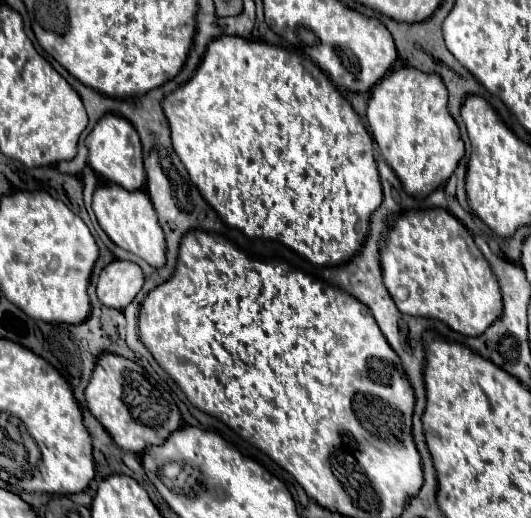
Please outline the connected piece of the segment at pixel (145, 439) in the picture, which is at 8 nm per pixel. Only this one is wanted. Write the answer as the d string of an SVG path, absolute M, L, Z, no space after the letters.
M103 353L97 359L85 397L93 417L109 431L121 449L131 453L141 453L149 445L161 445L181 425L181 413L167 385L121 355Z

